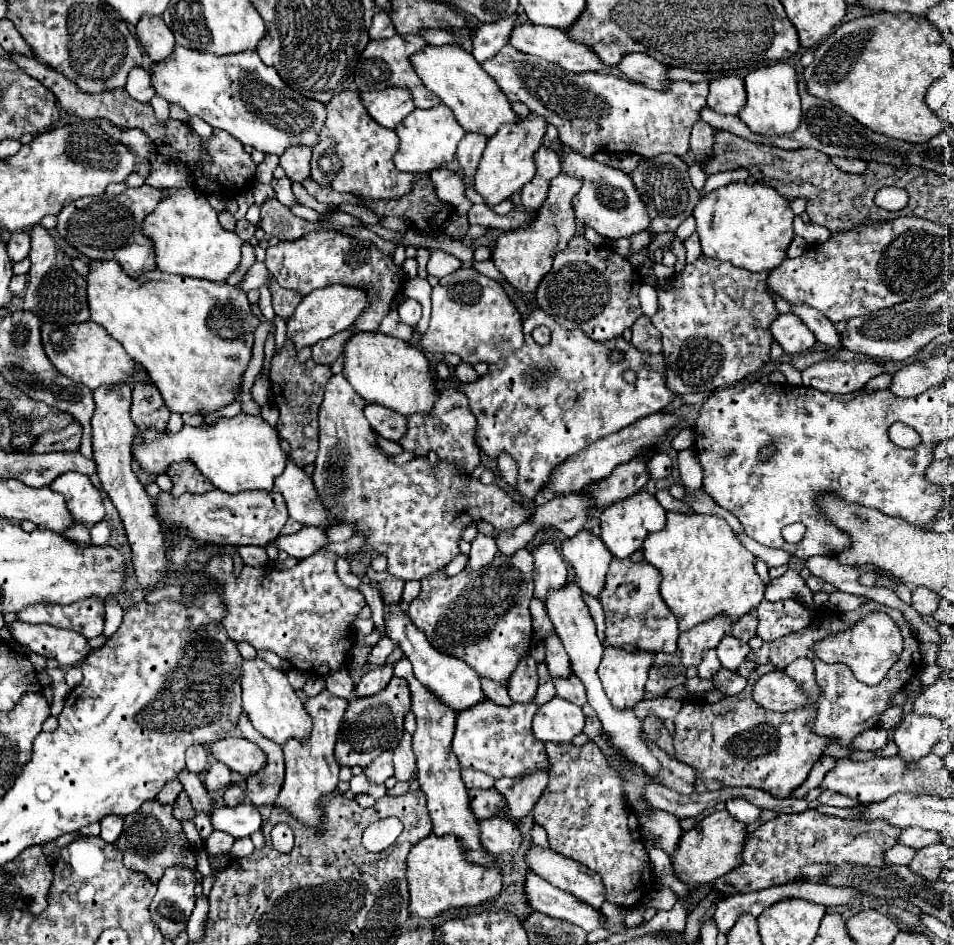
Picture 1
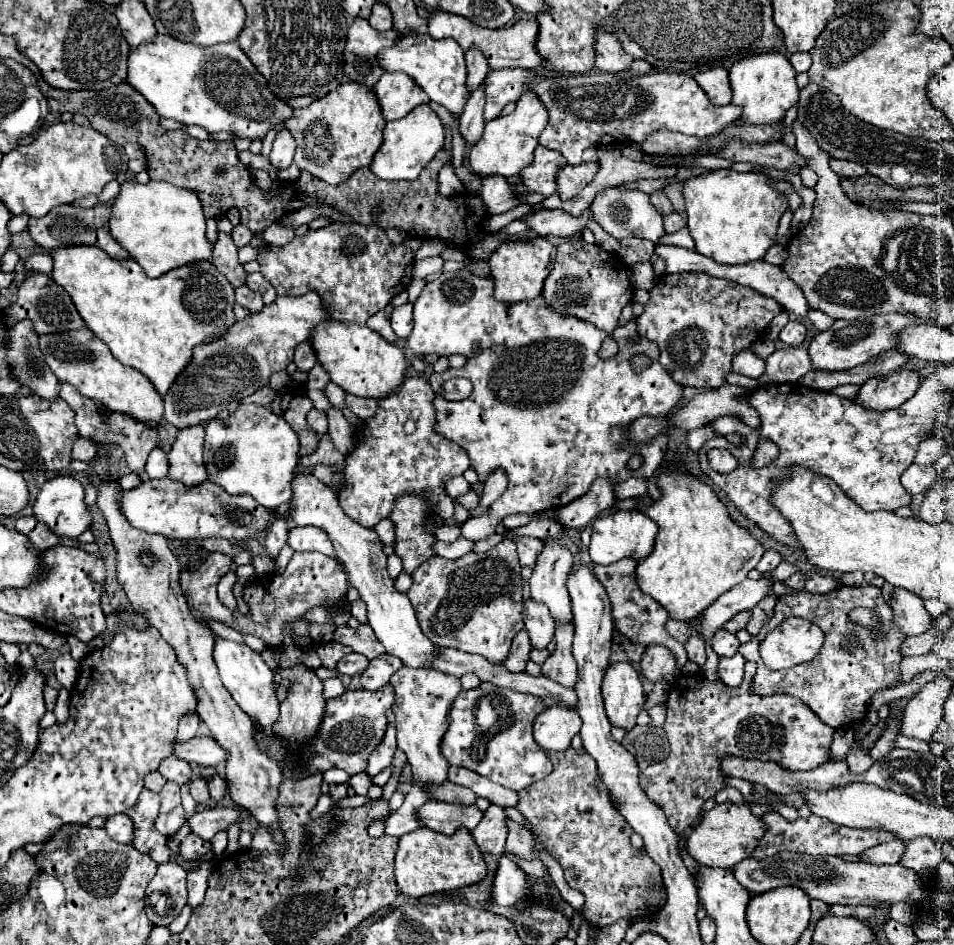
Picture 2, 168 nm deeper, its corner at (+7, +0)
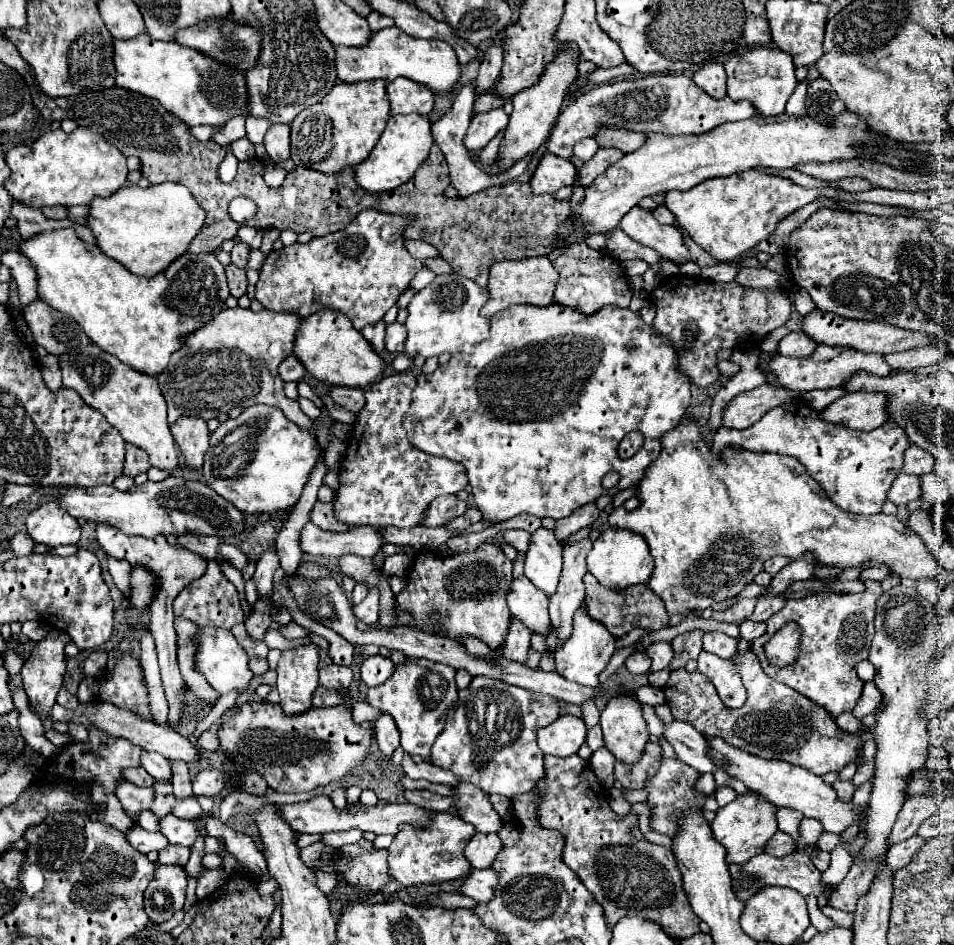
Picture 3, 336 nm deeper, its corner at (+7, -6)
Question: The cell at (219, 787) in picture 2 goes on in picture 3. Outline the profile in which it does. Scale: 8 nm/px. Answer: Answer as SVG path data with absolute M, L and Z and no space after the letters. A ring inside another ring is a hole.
M203 769L193 777L193 793L195 795L209 795L215 797L221 789L225 789L225 781L219 771Z

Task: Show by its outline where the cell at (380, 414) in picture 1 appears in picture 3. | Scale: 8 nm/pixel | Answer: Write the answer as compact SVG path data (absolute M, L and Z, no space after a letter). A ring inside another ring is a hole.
M333 387L329 391L329 397L337 405L341 405L347 411L353 411L353 413L361 411L361 407L363 407L363 391L355 389L355 387Z

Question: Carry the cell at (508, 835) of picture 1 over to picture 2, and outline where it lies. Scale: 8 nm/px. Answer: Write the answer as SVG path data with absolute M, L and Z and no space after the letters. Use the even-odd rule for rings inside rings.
M433 799L427 805L423 805L423 809L419 809L419 817L425 823L425 827L429 827L437 833L451 835L459 827L473 831L475 825L479 825L479 821L483 819L483 813L479 811L477 805L461 807L461 805L443 803L443 801Z

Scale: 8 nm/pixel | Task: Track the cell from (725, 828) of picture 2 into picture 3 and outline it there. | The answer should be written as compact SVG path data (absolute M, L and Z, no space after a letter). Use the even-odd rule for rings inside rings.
M745 793L745 795L737 795L735 801L731 801L729 805L721 807L711 823L713 835L715 839L727 849L727 863L747 863L751 857L759 855L765 847L765 843L773 837L773 833L777 831L777 819L775 819L777 807L773 803L767 803L767 799L763 799L761 795L755 793Z

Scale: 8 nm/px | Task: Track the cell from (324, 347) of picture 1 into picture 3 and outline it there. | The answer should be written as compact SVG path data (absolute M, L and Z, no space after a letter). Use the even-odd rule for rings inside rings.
M293 355L283 359L283 363L279 365L279 377L283 381L301 381L303 375L305 375L305 369L301 367L301 363Z

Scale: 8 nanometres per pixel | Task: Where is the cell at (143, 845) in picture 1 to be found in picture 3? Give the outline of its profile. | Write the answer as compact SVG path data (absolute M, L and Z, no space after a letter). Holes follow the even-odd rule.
M123 779L117 787L115 787L115 795L121 801L123 809L127 811L127 815L135 817L137 813L141 813L143 809L149 809L151 799L153 799L153 791L147 787L137 787L133 783L129 783L127 779Z

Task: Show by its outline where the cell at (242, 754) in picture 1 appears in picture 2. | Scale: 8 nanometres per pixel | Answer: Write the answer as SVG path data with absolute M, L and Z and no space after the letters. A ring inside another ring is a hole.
M193 737L187 745L175 743L175 757L197 765L219 765L229 755L213 737Z

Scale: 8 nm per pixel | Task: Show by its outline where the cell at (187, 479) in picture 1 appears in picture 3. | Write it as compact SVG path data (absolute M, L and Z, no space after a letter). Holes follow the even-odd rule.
M181 417L171 425L171 435L183 451L185 463L193 469L201 469L203 455L209 447L207 423L199 417Z

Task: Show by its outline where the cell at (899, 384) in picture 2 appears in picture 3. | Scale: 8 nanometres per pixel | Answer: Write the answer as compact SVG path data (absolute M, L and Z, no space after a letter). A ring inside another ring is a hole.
M845 393L821 411L821 419L825 423L843 425L853 431L877 429L887 421L887 417L883 417L883 395Z

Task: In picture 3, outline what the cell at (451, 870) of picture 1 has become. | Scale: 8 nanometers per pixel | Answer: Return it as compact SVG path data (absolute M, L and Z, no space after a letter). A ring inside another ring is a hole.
M449 811L437 815L433 813L431 823L427 827L401 825L397 835L393 837L393 843L387 849L393 879L397 879L403 887L409 887L421 883L443 883L465 877L471 871L471 865L467 863L463 849L471 841L471 835L475 835L475 827L463 823L463 819Z

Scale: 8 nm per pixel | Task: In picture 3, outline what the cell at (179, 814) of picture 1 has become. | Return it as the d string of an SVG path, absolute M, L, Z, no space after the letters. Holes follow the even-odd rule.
M157 781L157 783L153 785L153 791L155 791L155 799L153 799L153 803L151 803L151 811L153 811L157 817L169 815L169 813L171 813L171 807L175 805L171 781Z

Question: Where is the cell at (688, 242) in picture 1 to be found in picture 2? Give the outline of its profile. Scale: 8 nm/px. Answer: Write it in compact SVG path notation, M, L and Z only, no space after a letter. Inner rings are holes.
M671 213L671 215L663 217L663 221L665 221L665 233L677 233L679 229L683 229L687 225L685 217L681 217L679 213Z

